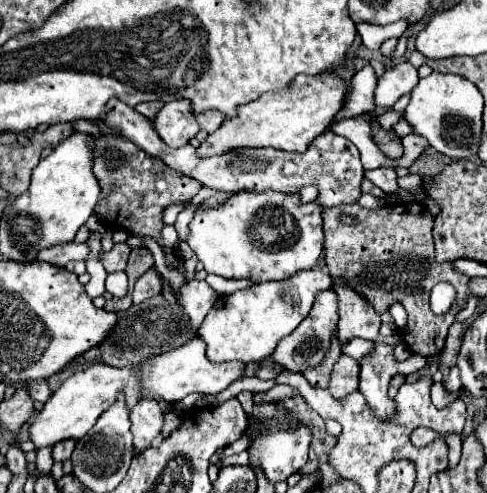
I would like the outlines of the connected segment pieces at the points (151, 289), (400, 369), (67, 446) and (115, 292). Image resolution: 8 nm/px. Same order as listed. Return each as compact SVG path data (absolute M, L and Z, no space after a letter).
M147 270L137 282L135 282L135 288L133 288L133 304L141 304L143 300L151 298L151 296L157 296L163 288L163 282L159 280L159 274L155 270Z
M373 342L373 352L359 360L359 390L379 416L391 416L393 400L387 396L389 380L397 373L412 374L426 364L426 358L418 354L411 354L405 362L397 362L393 356L393 346Z
M63 440L61 444L55 444L53 452L51 452L53 462L65 462L71 456L73 448L75 448L75 440Z
M111 272L111 274L107 274L105 290L107 290L111 296L123 298L123 296L127 294L127 276L125 276L125 272Z

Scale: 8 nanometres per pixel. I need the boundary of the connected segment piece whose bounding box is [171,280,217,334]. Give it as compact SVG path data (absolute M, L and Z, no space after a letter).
M193 280L193 282L185 282L179 290L175 290L171 286L177 302L183 304L185 312L191 318L191 331L197 334L199 324L203 322L203 318L207 316L207 312L215 305L217 300L217 292L209 288L209 284L205 280Z

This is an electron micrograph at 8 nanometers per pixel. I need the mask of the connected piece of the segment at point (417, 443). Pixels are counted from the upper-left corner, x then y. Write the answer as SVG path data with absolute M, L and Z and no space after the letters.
M419 426L419 428L415 428L415 432L411 432L411 440L413 440L415 448L425 447L436 438L439 438L439 434L425 426Z

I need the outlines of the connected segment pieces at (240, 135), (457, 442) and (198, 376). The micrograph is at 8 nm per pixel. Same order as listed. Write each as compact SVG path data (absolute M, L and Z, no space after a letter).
M321 72L319 76L299 74L293 84L279 92L265 92L257 100L237 108L237 116L227 118L221 128L207 136L197 148L199 156L215 156L237 146L251 148L281 148L289 152L305 152L313 138L329 128L335 114L341 110L347 94L347 84L335 72Z
M459 434L445 436L445 442L449 444L449 466L455 466L461 458L461 438Z
M193 338L179 348L141 360L133 370L141 384L141 398L153 398L157 402L165 400L167 404L177 404L189 394L217 394L225 390L231 382L241 378L241 368L245 368L245 364L241 362L215 364L207 360L205 342L201 338Z

